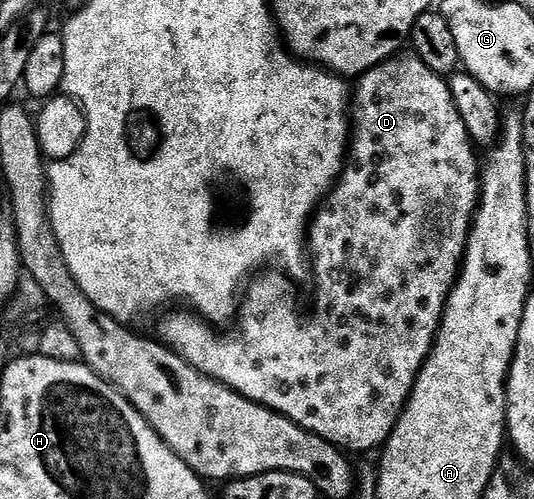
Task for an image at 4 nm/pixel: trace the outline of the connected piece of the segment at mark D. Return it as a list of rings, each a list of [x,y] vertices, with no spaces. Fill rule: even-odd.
[[[403,53],[398,57],[392,57],[385,63],[378,63],[373,69],[369,69],[364,75],[358,76],[356,87],[353,87],[353,94],[349,99],[349,150],[343,165],[343,173],[339,176],[338,183],[331,188],[327,193],[327,198],[319,204],[314,215],[309,220],[309,230],[305,240],[306,250],[309,252],[309,271],[311,267],[311,275],[315,278],[315,300],[311,303],[311,320],[302,319],[299,316],[299,307],[295,304],[295,291],[291,288],[291,283],[286,279],[288,276],[283,273],[275,273],[279,275],[263,275],[250,280],[251,288],[247,291],[247,296],[242,299],[237,307],[237,320],[239,319],[239,335],[215,335],[216,328],[205,322],[198,314],[190,313],[191,315],[167,315],[159,323],[159,335],[157,334],[158,342],[164,347],[168,347],[170,351],[175,351],[189,365],[193,365],[193,369],[197,369],[201,374],[207,375],[211,379],[216,379],[219,383],[223,383],[229,389],[233,389],[241,397],[245,397],[249,401],[253,401],[262,407],[268,407],[269,410],[275,411],[279,415],[284,415],[289,421],[293,421],[297,425],[301,425],[301,429],[305,429],[309,433],[313,433],[317,437],[321,437],[325,441],[329,441],[334,447],[342,449],[344,452],[352,453],[351,451],[375,451],[386,444],[388,437],[393,433],[393,429],[397,425],[397,421],[401,417],[401,413],[405,409],[405,405],[411,396],[413,385],[417,381],[417,377],[423,368],[423,362],[429,357],[431,346],[435,344],[435,335],[439,332],[439,322],[443,319],[443,310],[447,304],[447,298],[453,288],[455,288],[455,280],[459,278],[459,269],[463,266],[463,254],[467,251],[467,235],[471,231],[471,222],[475,220],[475,209],[479,205],[479,188],[481,186],[481,163],[475,154],[476,148],[473,146],[469,133],[465,129],[465,121],[461,121],[461,113],[457,113],[457,105],[453,105],[453,97],[451,91],[447,87],[447,79],[444,76],[433,73],[433,69],[429,69],[429,65],[425,65],[425,61],[421,61],[414,53]]]

